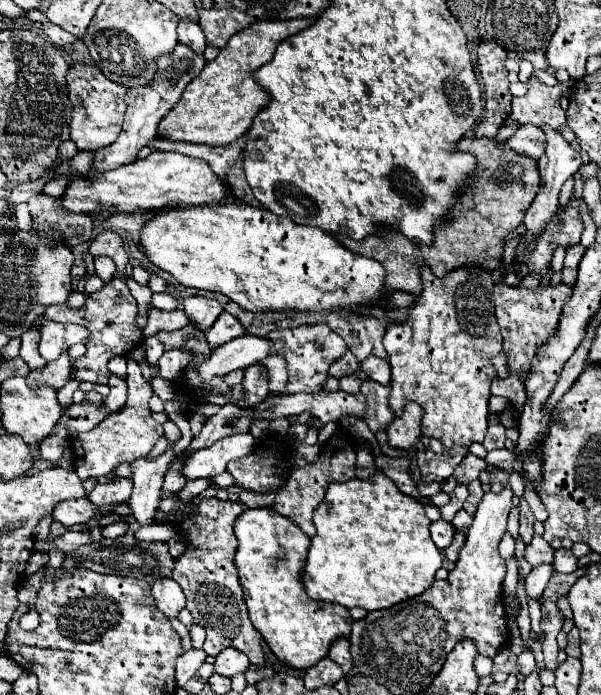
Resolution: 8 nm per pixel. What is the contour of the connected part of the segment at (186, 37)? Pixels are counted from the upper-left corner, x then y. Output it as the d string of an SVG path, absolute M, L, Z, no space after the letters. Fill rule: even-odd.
M180 20L178 40L182 44L188 44L194 52L202 52L206 48L206 38L204 38L204 32L202 32L198 20Z

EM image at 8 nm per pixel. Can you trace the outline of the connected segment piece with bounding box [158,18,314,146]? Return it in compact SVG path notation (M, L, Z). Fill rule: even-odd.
M314 18L270 20L236 32L220 50L218 58L204 66L200 76L186 86L178 104L174 104L174 108L160 120L158 136L170 142L196 142L210 146L226 146L244 136L254 120L254 114L258 114L268 102L268 94L254 82L250 74L272 60L280 40L304 30L312 22Z

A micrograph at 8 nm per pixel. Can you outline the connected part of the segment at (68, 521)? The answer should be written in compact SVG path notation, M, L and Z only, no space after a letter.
M78 498L78 500L62 500L54 510L52 516L56 522L64 524L66 528L74 524L84 524L94 516L96 508L90 504L88 498Z

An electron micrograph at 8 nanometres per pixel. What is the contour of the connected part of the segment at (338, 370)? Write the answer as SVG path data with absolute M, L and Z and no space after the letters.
M348 350L342 358L338 358L338 360L334 362L334 366L330 366L330 374L336 376L336 378L340 378L340 376L344 376L344 374L354 374L358 368L360 368L360 366L358 366L358 360L356 360L354 354Z

